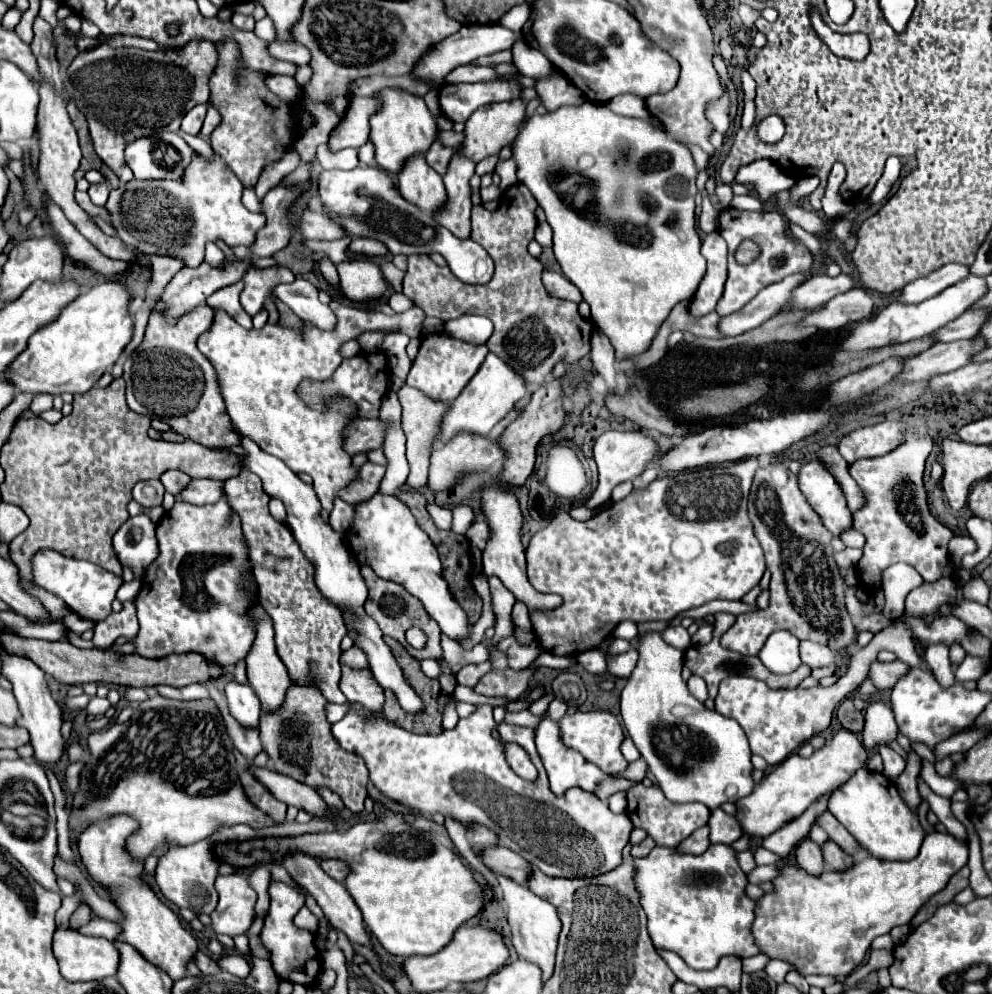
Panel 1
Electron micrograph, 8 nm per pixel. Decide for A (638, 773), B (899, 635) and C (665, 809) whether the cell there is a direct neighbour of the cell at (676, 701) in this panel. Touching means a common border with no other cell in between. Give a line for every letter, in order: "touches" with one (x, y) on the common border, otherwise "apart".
A: touches (645, 760)
B: touches (738, 725)
C: touches (683, 802)

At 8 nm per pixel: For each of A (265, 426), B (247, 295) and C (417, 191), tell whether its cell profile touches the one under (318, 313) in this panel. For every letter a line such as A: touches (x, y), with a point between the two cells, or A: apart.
A: touches (321, 327)
B: touches (279, 283)
C: apart

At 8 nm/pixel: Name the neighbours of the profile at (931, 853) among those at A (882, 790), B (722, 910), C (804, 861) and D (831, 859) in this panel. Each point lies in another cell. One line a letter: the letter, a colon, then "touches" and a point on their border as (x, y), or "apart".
A: touches (899, 860)
B: touches (750, 928)
C: touches (809, 871)
D: touches (843, 868)

